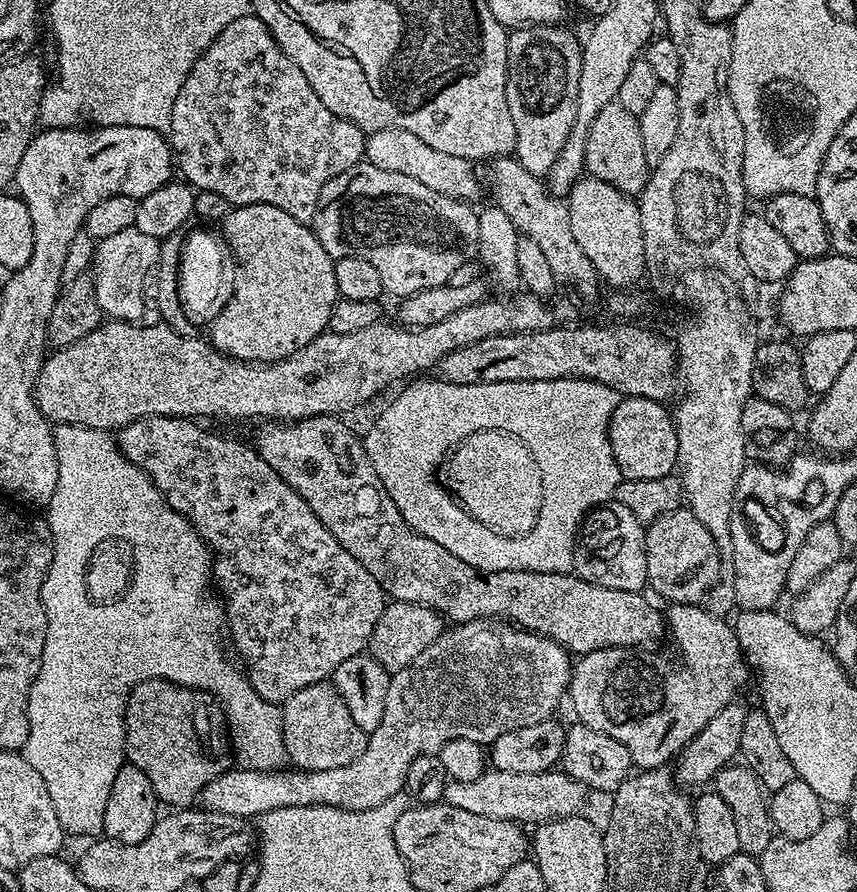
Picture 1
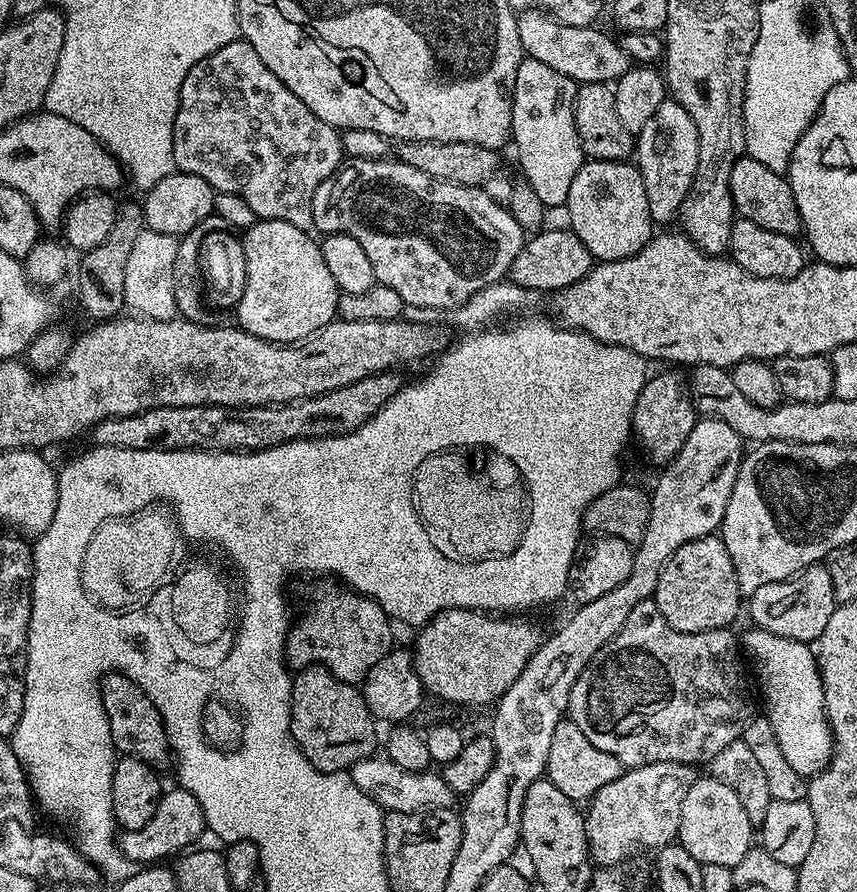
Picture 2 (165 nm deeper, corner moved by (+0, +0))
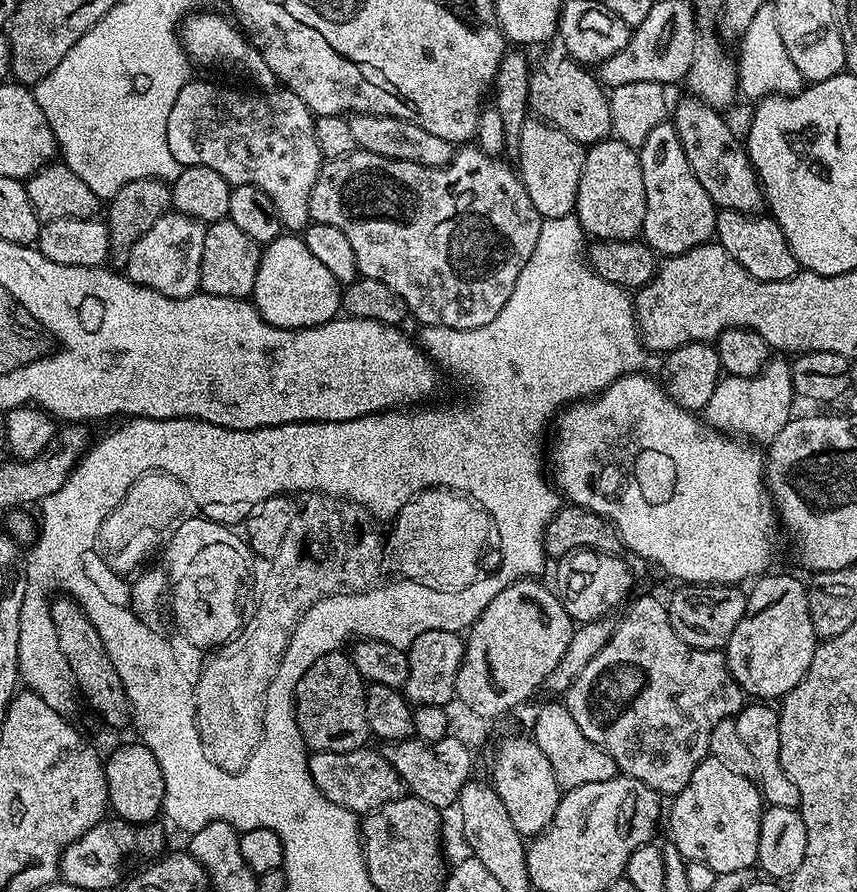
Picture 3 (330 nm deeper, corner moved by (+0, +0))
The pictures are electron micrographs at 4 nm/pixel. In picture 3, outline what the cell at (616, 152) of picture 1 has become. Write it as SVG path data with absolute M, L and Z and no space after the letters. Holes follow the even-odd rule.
M571 58L556 60L553 64L544 64L533 71L529 78L529 109L539 119L549 123L553 128L562 130L585 146L591 146L600 140L609 139L612 131L608 92L587 67L576 63Z

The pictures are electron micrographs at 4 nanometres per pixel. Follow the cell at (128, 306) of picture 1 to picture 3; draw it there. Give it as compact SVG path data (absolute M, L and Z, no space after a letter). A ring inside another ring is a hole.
M170 210L134 246L128 255L126 275L135 284L166 294L170 298L195 296L200 286L202 266L202 245L206 242L206 225L202 220L183 216L181 212Z

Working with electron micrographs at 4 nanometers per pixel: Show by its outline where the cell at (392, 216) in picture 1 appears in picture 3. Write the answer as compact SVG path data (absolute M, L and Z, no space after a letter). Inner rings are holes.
M464 146L453 151L452 161L441 168L418 166L414 162L398 162L382 158L378 154L357 150L349 156L321 163L314 190L310 190L310 221L326 222L326 226L335 226L337 230L342 230L342 234L346 234L346 239L354 249L354 262L358 262L359 275L386 282L386 286L390 286L390 290L394 290L394 294L398 294L398 298L406 302L413 321L421 320L419 323L424 326L450 326L454 330L474 330L498 318L502 306L510 302L510 294L514 294L514 282L518 282L522 266L530 262L530 254L534 254L534 246L538 246L538 234L542 231L542 217L538 210L534 210L534 202L530 202L530 194L526 194L526 186L520 181L519 171L511 163L503 164L502 161L504 160L495 156L487 156L478 146Z

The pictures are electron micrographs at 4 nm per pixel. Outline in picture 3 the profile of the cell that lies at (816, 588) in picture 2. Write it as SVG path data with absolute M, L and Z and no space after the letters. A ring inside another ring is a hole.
M765 574L747 593L746 614L726 645L728 669L749 697L776 702L788 695L810 670L818 637L810 618L805 581L796 576ZM777 699L777 700L776 700Z

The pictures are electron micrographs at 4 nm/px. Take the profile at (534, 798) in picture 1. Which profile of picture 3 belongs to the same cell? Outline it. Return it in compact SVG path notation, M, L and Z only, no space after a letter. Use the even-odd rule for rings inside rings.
M365 746L349 752L312 752L308 757L308 769L310 778L314 778L314 786L318 786L318 790L327 800L357 814L375 812L386 802L400 799L406 792L398 770L392 768L392 763L386 759L383 751L376 749L375 752L372 746Z

